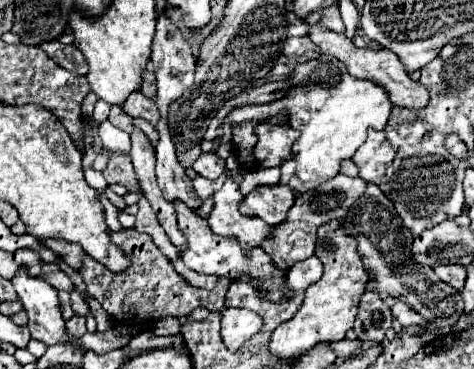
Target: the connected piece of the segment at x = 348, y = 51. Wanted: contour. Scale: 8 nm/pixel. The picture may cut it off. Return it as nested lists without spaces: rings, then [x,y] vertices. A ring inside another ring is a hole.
[[[308,26],[308,36],[310,40],[324,52],[330,54],[334,58],[338,58],[348,72],[354,78],[362,78],[362,80],[374,80],[376,84],[380,84],[382,88],[388,90],[390,100],[394,106],[402,106],[402,108],[410,108],[410,110],[420,110],[422,106],[426,106],[426,102],[430,100],[430,94],[426,88],[422,88],[420,82],[414,82],[406,72],[402,62],[398,60],[398,56],[390,50],[372,50],[372,48],[358,48],[354,46],[354,42],[346,36],[346,34],[336,34],[332,30],[328,30],[326,26]]]

